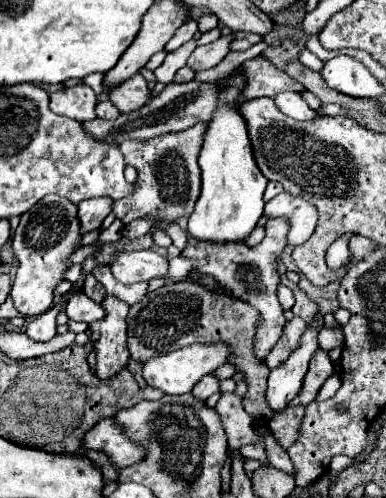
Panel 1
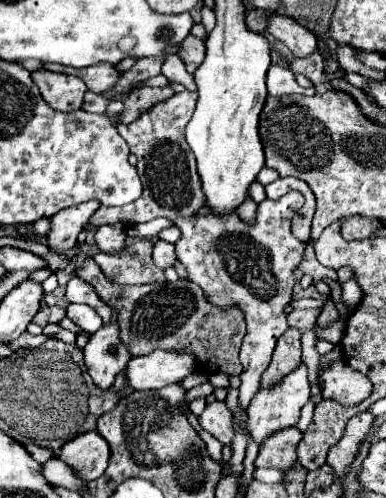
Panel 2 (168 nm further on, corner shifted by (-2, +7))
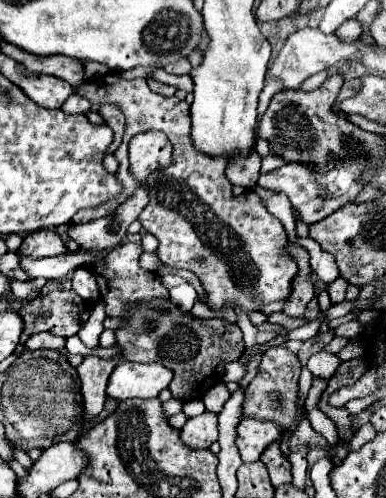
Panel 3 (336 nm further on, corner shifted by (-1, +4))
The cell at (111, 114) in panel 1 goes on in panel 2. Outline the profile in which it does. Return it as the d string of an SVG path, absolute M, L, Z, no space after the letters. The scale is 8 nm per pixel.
M87 93L85 95L85 101L83 101L83 111L89 111L89 113L105 113L109 105L109 99L97 95L97 93Z

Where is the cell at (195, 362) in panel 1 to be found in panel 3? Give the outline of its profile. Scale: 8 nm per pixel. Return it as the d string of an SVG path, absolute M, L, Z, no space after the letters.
M122 360L110 374L106 394L112 400L130 400L130 398L156 398L172 380L172 370L162 364L138 364Z

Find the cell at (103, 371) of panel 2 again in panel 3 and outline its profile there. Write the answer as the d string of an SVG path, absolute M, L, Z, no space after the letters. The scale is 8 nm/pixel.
M86 356L84 362L76 368L80 378L80 392L82 392L82 424L96 418L106 402L104 396L104 384L108 384L108 376L112 374L112 368L120 362L118 358L112 360L100 360L96 356Z

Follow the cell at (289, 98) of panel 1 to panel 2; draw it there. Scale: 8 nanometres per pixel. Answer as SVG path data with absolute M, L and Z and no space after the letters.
M271 65L269 67L269 71L267 71L267 91L273 97L283 97L283 95L293 95L293 93L309 95L309 89L301 87L295 81L295 75L281 65Z

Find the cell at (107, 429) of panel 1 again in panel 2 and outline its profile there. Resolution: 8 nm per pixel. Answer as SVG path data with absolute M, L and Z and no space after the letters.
M97 431L77 435L75 439L67 441L59 453L59 459L65 461L75 475L85 481L101 477L109 465L109 457L109 443Z

